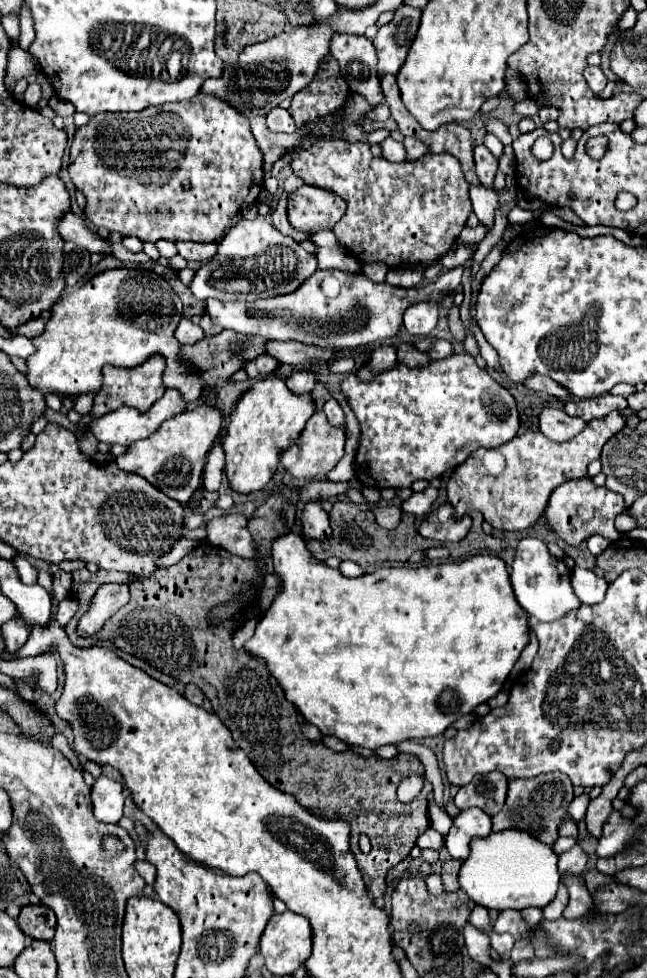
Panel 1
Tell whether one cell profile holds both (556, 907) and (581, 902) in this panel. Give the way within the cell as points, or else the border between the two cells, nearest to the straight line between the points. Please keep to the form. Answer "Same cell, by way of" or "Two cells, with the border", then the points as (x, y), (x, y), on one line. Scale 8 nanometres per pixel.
Two cells, with the border (561, 883), (567, 886), (569, 892), (569, 902), (566, 906), (566, 909), (564, 910), (563, 917)

